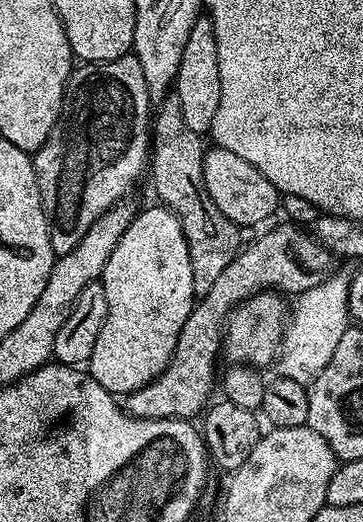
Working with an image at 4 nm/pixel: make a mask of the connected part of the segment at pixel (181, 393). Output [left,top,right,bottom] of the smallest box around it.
[125,222,333,420]

